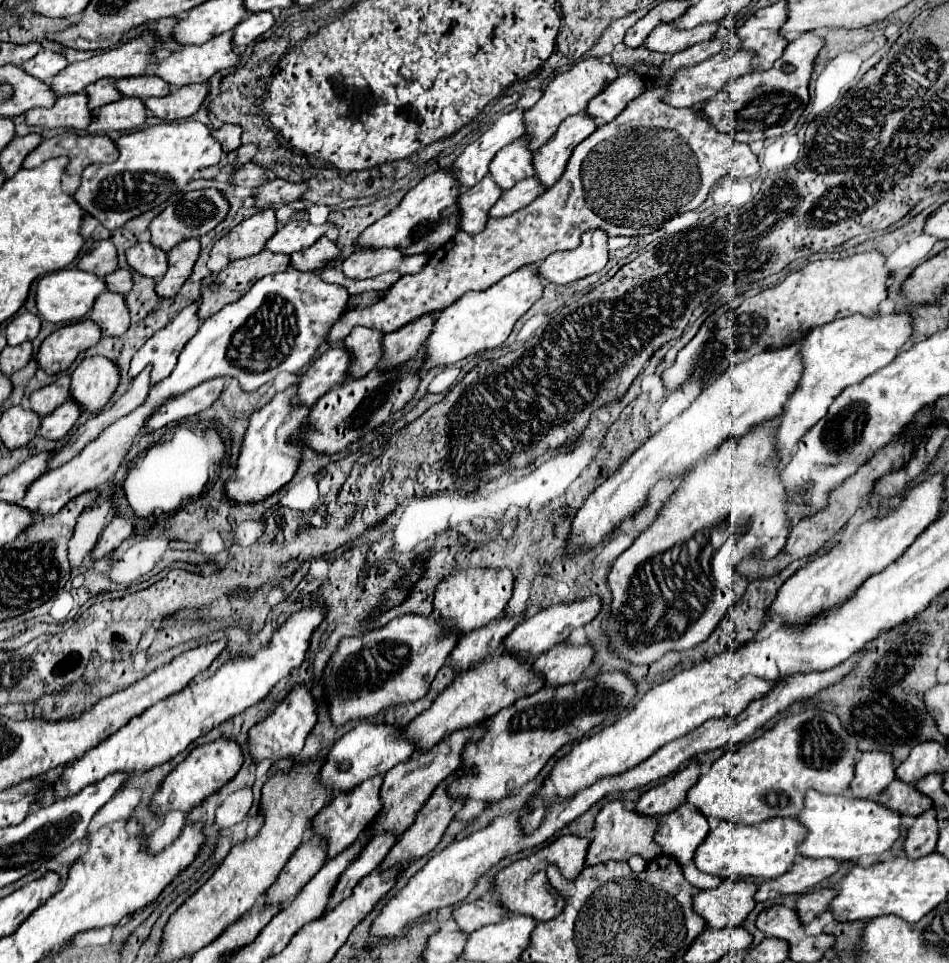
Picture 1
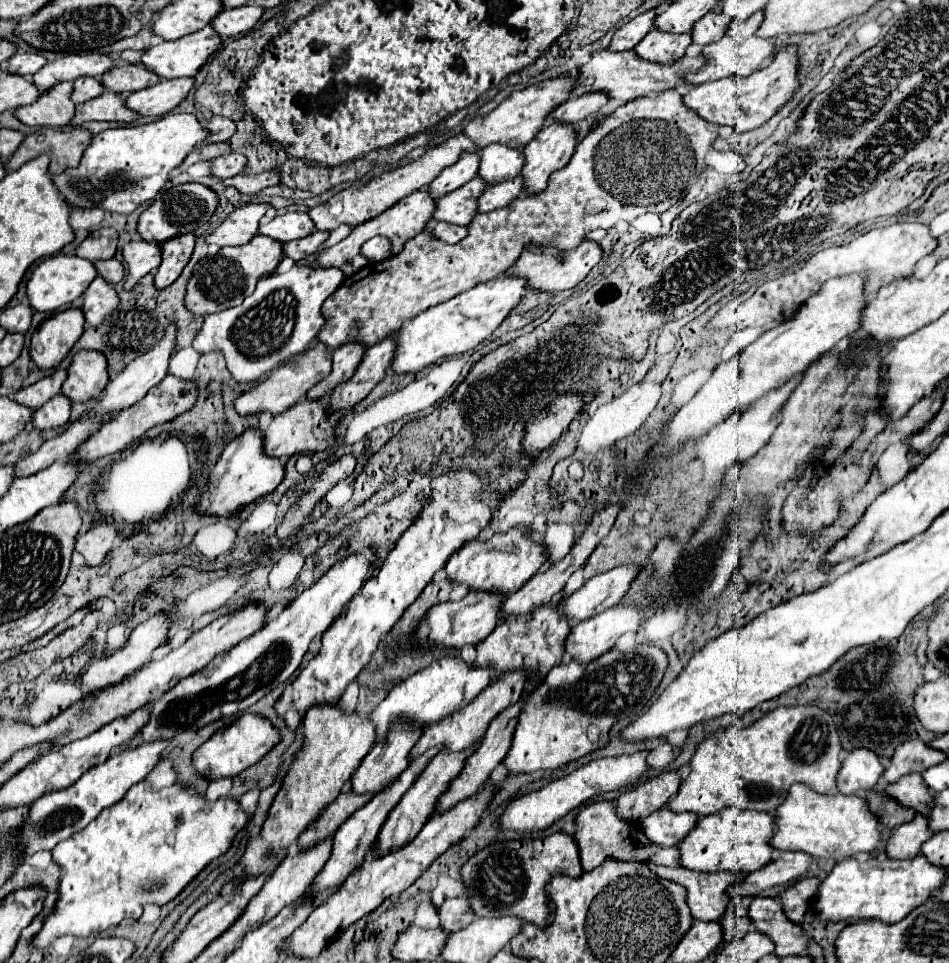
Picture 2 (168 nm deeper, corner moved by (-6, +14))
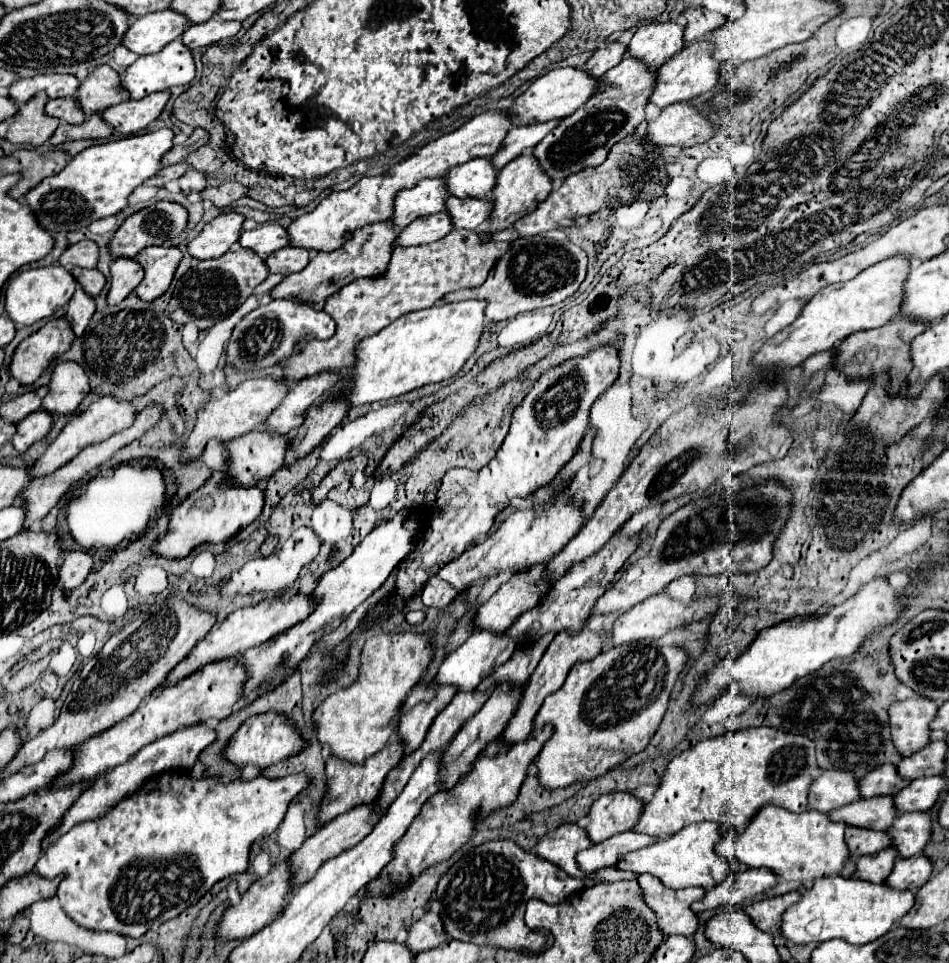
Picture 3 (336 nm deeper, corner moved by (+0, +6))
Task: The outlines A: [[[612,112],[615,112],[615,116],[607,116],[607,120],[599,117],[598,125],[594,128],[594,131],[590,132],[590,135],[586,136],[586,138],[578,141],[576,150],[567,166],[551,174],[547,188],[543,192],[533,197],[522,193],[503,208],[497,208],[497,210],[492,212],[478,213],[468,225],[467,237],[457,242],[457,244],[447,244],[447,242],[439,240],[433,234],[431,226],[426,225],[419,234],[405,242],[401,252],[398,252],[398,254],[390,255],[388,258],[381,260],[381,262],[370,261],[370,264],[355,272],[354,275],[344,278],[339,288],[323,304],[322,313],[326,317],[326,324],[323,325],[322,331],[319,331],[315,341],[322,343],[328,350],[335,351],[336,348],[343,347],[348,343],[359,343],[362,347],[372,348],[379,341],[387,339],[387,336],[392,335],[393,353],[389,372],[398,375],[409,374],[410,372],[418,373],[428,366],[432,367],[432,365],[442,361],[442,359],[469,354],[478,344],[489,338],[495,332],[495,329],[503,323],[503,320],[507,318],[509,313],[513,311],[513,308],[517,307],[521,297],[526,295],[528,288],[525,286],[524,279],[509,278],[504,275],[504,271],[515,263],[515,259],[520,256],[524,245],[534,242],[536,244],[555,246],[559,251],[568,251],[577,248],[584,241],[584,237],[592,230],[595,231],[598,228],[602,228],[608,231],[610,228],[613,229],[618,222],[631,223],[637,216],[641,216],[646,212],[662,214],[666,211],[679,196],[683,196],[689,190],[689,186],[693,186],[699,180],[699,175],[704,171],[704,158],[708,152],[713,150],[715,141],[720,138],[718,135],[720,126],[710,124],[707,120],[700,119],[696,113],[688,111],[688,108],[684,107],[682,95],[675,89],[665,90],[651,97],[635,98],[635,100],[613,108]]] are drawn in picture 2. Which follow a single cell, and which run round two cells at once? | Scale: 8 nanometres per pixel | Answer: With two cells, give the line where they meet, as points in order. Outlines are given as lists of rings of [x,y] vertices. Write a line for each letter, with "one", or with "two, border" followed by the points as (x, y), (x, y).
A: two, border (503, 274), (481, 281), (445, 301), (426, 307), (410, 316), (391, 334)

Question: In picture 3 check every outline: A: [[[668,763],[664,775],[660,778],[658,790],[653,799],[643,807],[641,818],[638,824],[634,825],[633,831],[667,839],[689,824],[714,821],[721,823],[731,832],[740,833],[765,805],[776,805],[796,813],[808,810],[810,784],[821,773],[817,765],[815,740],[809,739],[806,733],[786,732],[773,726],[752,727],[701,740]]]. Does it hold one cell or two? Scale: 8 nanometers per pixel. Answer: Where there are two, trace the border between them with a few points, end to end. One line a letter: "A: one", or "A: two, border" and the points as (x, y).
A: one

